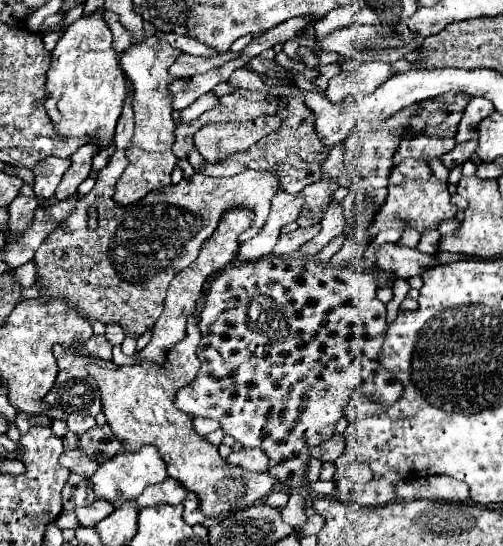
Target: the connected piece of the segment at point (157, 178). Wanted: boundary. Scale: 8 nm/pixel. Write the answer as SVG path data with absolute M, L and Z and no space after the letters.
M158 36L144 38L142 42L130 46L120 56L120 66L126 72L126 76L132 82L132 108L134 108L134 138L128 146L128 168L124 170L124 176L120 176L116 184L114 200L118 204L132 204L144 198L152 190L160 190L164 186L170 186L170 174L178 162L178 158L172 154L174 144L174 120L172 120L172 94L168 86L174 82L174 76L168 72L170 66L176 62L176 58L182 52L172 48L170 44L162 44Z

